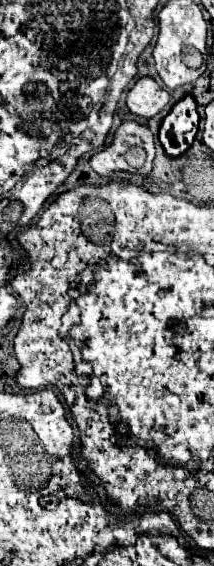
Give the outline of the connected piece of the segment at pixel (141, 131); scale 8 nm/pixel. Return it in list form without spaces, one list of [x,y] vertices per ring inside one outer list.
[[[123,121],[115,133],[113,141],[105,151],[97,151],[91,157],[91,167],[99,175],[111,175],[113,171],[129,173],[151,173],[155,157],[155,135],[145,123]]]

